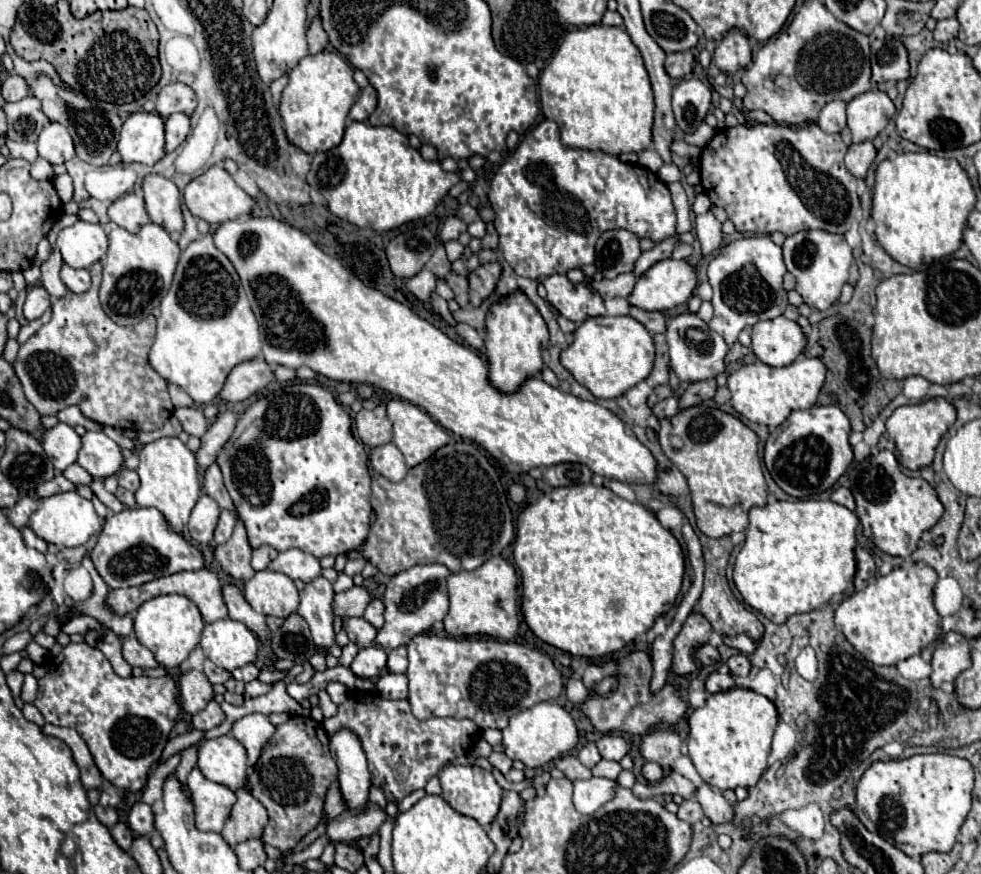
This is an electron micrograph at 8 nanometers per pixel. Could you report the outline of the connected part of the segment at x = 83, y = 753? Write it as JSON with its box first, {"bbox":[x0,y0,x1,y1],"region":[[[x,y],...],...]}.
{"bbox":[42,723,104,789],"region":[[[46,723],[42,727],[42,733],[44,735],[52,735],[52,737],[58,737],[62,739],[74,753],[74,759],[76,759],[76,765],[80,769],[80,775],[82,775],[82,783],[86,789],[96,789],[104,783],[104,777],[102,773],[98,771],[94,759],[92,759],[92,753],[86,745],[86,741],[74,731],[74,729],[68,729],[68,727],[56,727],[56,725],[50,725]]]}

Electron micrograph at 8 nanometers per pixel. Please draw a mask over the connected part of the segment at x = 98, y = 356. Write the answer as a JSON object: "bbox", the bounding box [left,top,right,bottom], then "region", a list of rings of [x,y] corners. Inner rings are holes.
{"bbox":[14,261,174,431],"region":[[[96,261],[94,265],[90,265],[88,271],[92,275],[90,289],[82,295],[66,293],[64,297],[56,299],[52,303],[50,321],[42,325],[24,345],[20,345],[14,369],[24,387],[24,395],[40,415],[54,415],[68,405],[78,405],[84,417],[102,425],[110,425],[116,429],[142,429],[142,431],[160,429],[164,421],[174,413],[174,407],[170,405],[168,383],[148,365],[148,351],[154,343],[154,333],[156,333],[156,317],[148,315],[146,319],[130,327],[116,325],[110,317],[106,317],[98,301],[102,263]]]}

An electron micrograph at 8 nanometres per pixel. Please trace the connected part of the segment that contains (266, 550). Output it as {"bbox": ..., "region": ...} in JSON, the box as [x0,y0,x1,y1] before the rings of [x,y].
{"bbox":[252,545,278,571],"region":[[[260,545],[260,547],[254,549],[254,553],[252,553],[252,567],[254,567],[256,571],[262,571],[262,569],[266,569],[266,565],[268,565],[276,555],[278,555],[278,551],[276,551],[274,547],[270,547],[270,545]]]}

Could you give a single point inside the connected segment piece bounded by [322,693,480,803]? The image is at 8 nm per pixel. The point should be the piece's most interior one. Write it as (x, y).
(403, 752)

